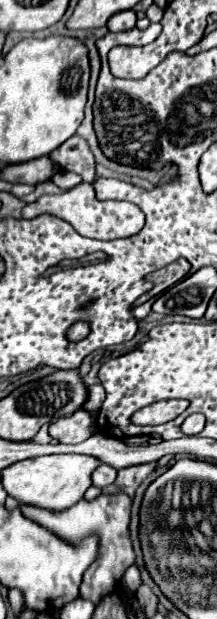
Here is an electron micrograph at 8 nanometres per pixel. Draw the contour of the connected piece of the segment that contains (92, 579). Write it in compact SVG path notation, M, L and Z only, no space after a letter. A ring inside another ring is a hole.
M116 493L116 495L100 495L94 501L80 499L76 505L72 505L70 509L64 509L64 511L48 511L48 509L32 507L32 505L20 505L20 511L24 513L24 517L40 523L42 527L50 529L58 537L72 541L72 543L74 541L78 543L88 533L100 535L98 559L88 567L88 573L84 573L84 581L80 587L80 597L84 597L92 603L98 603L100 597L104 597L116 589L116 581L120 581L124 571L134 563L134 549L132 549L132 541L130 541L130 533L128 533L130 507L132 507L132 499L124 493Z

